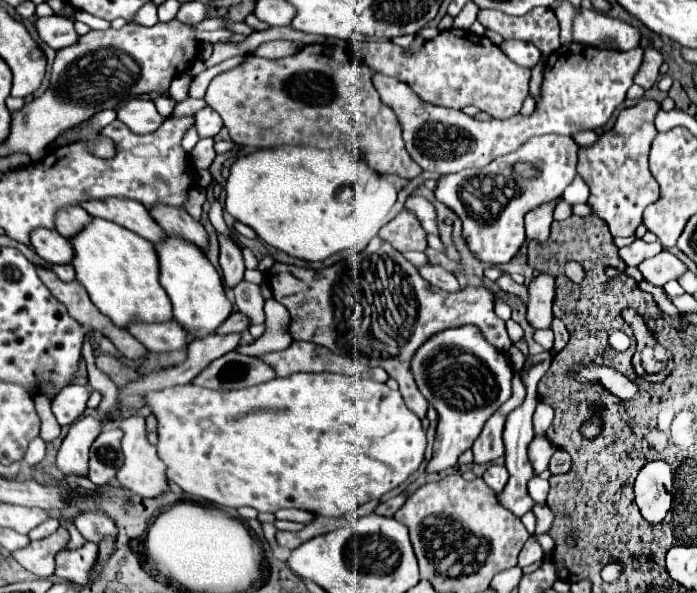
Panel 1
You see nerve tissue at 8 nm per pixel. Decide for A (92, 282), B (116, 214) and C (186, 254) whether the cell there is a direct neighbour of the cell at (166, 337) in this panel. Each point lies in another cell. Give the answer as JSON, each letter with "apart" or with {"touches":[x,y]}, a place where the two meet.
{"A":{"touches":[148,322]},"B":"apart","C":{"touches":[182,327]}}

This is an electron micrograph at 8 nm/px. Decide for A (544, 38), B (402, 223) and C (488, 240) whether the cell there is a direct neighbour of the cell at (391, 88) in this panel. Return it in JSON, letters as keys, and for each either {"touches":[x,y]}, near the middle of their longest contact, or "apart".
{"A":{"touches":[552,51]},"B":"apart","C":{"touches":[507,154]}}

